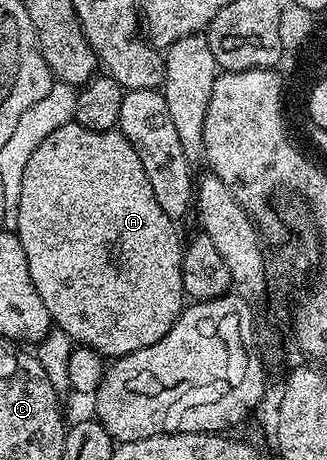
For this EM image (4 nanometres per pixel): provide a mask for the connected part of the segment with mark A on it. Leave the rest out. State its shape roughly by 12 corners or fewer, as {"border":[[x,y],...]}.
{"border":[[120,130],[24,169],[16,234],[53,327],[103,358],[184,307],[183,237]]}

